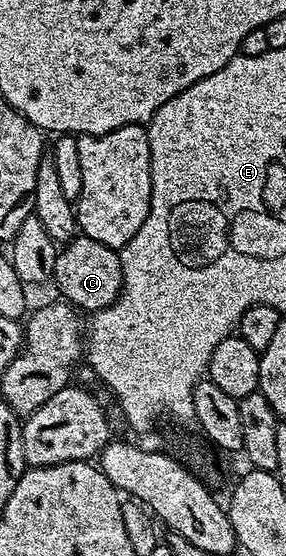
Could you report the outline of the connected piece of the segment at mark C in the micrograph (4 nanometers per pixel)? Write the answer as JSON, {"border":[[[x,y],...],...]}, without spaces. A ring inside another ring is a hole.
{"border":[[[83,235],[73,237],[57,252],[52,276],[54,285],[60,288],[59,296],[88,315],[110,307],[120,298],[120,291],[124,288],[119,252],[106,247],[106,243],[98,243],[98,239]]]}

